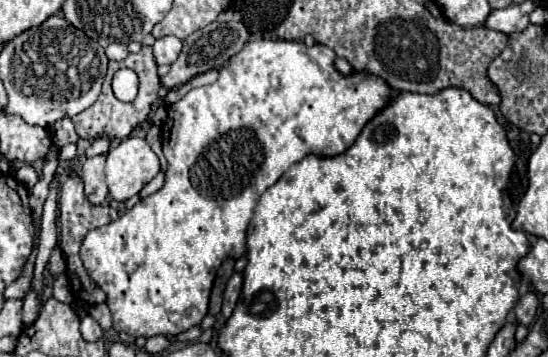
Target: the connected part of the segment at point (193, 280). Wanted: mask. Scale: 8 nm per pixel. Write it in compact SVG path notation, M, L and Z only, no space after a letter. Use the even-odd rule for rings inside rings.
M253 40L229 60L229 66L219 70L217 82L193 88L169 106L161 130L163 156L169 162L163 188L139 200L115 222L91 230L81 246L87 274L107 292L117 332L151 338L157 334L177 336L197 326L207 314L209 292L221 262L247 252L245 230L261 194L291 164L309 154L319 158L343 154L357 140L369 118L385 108L393 90L373 74L341 74L335 68L335 58L333 50L321 44L309 48L303 42Z

